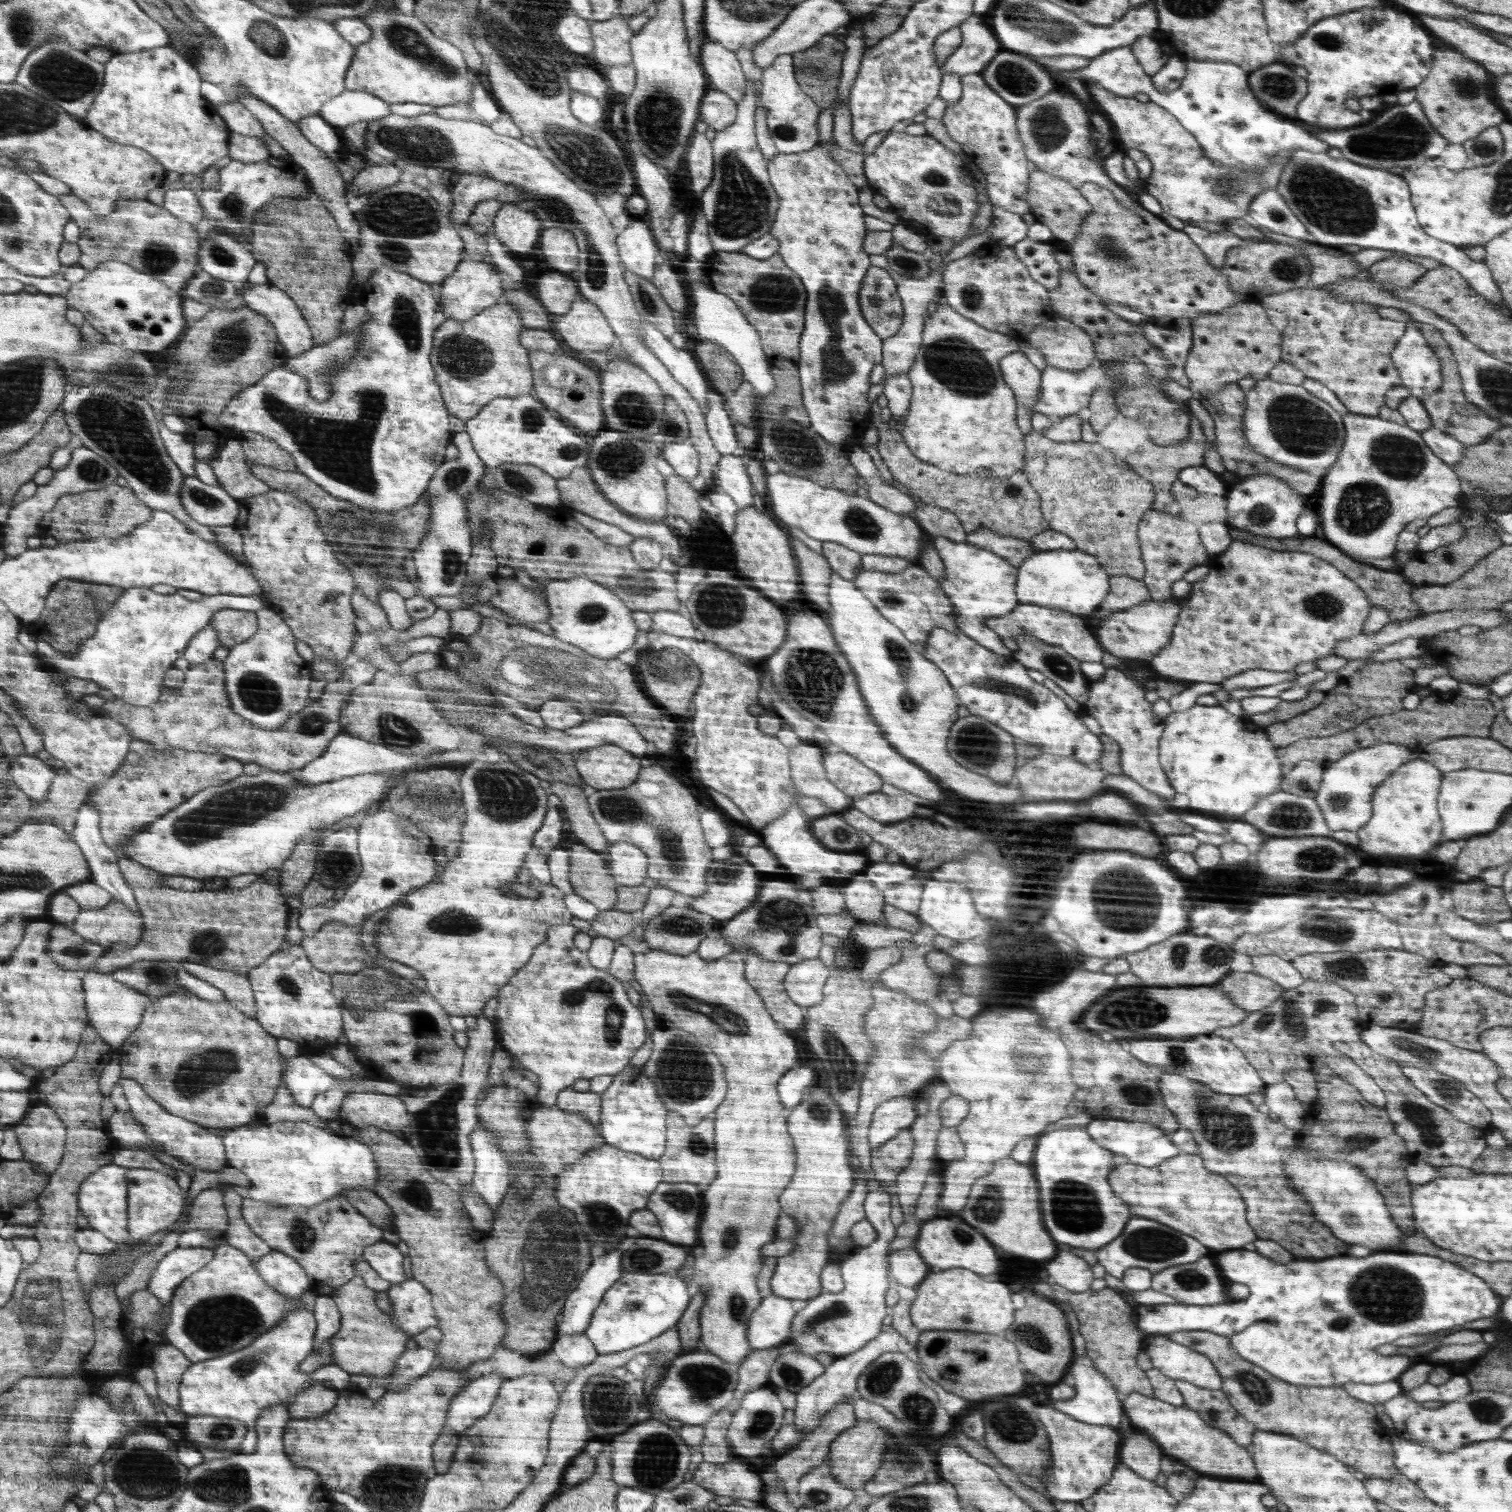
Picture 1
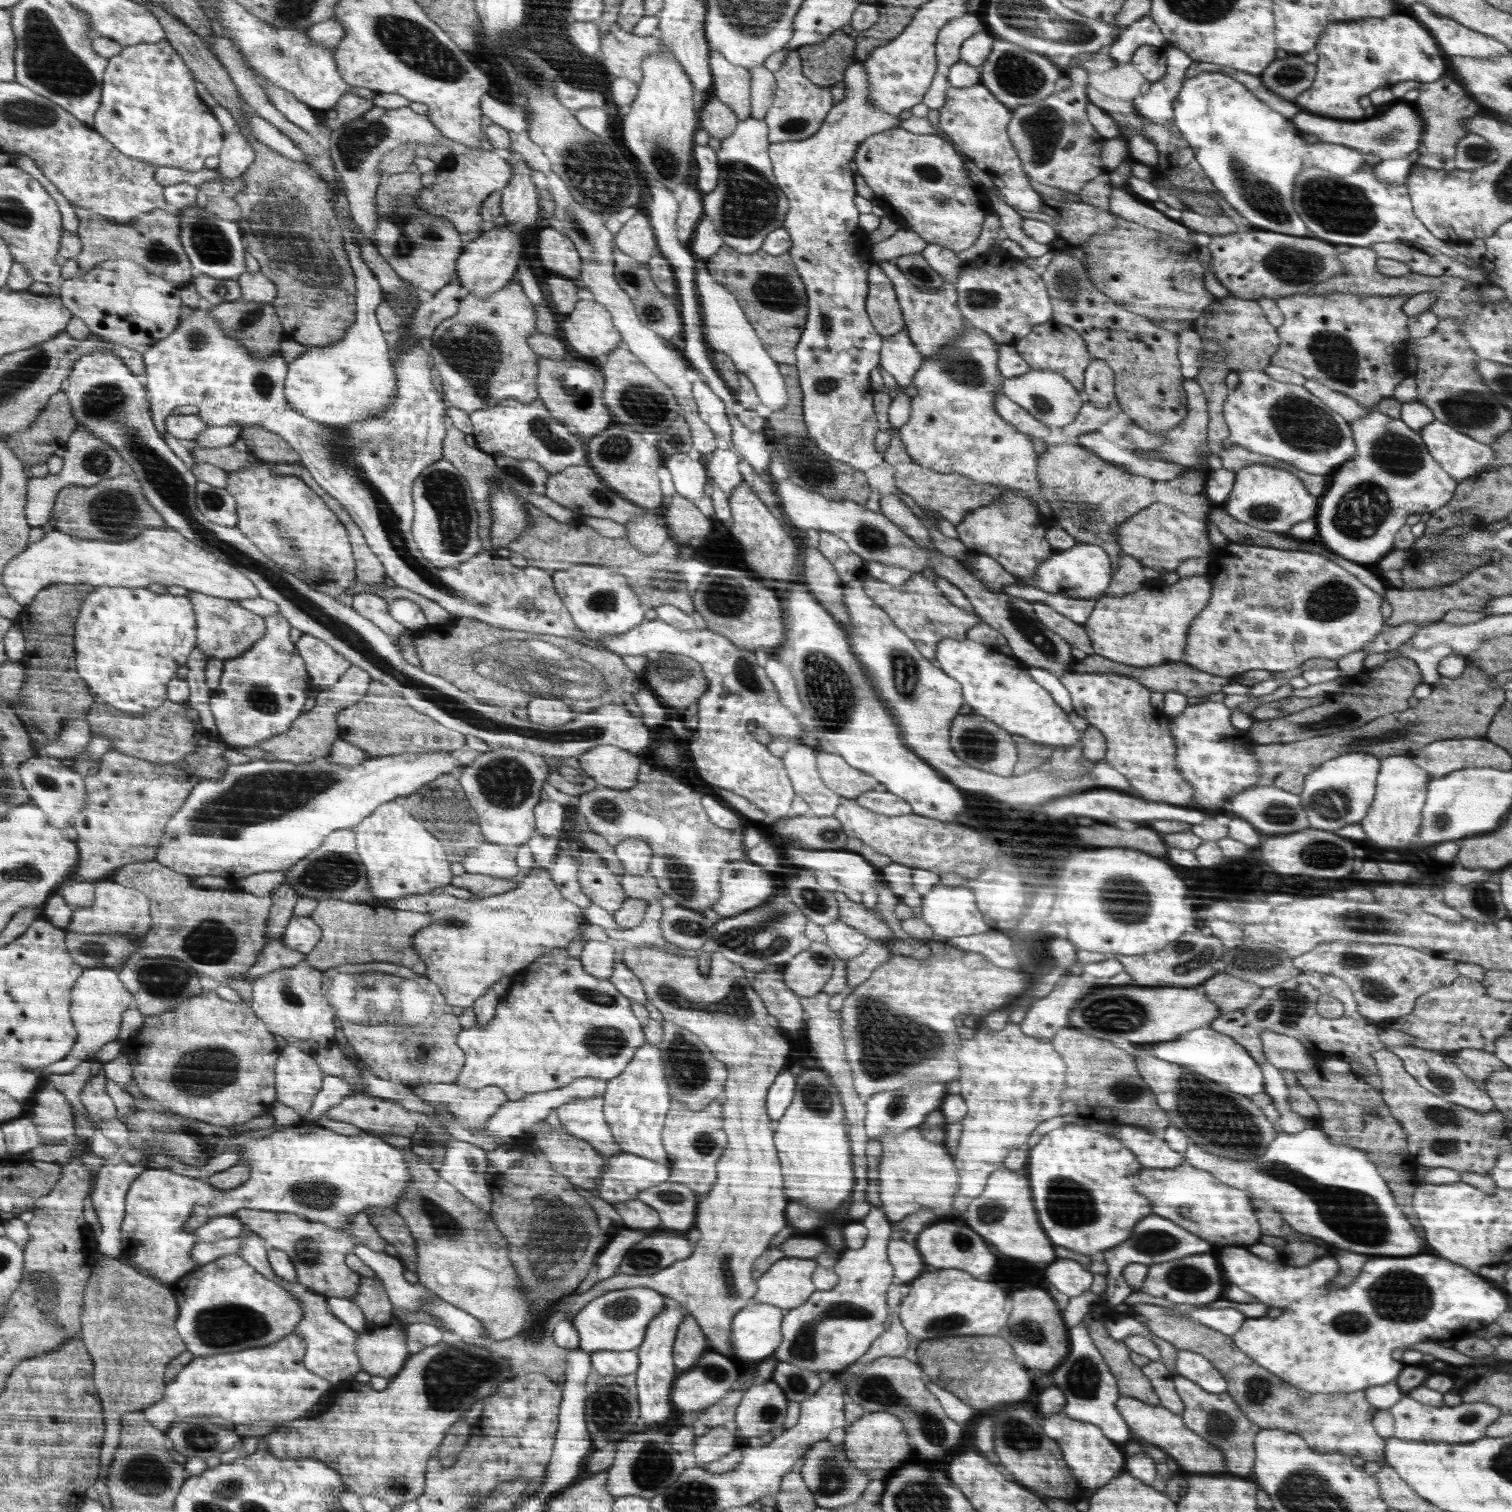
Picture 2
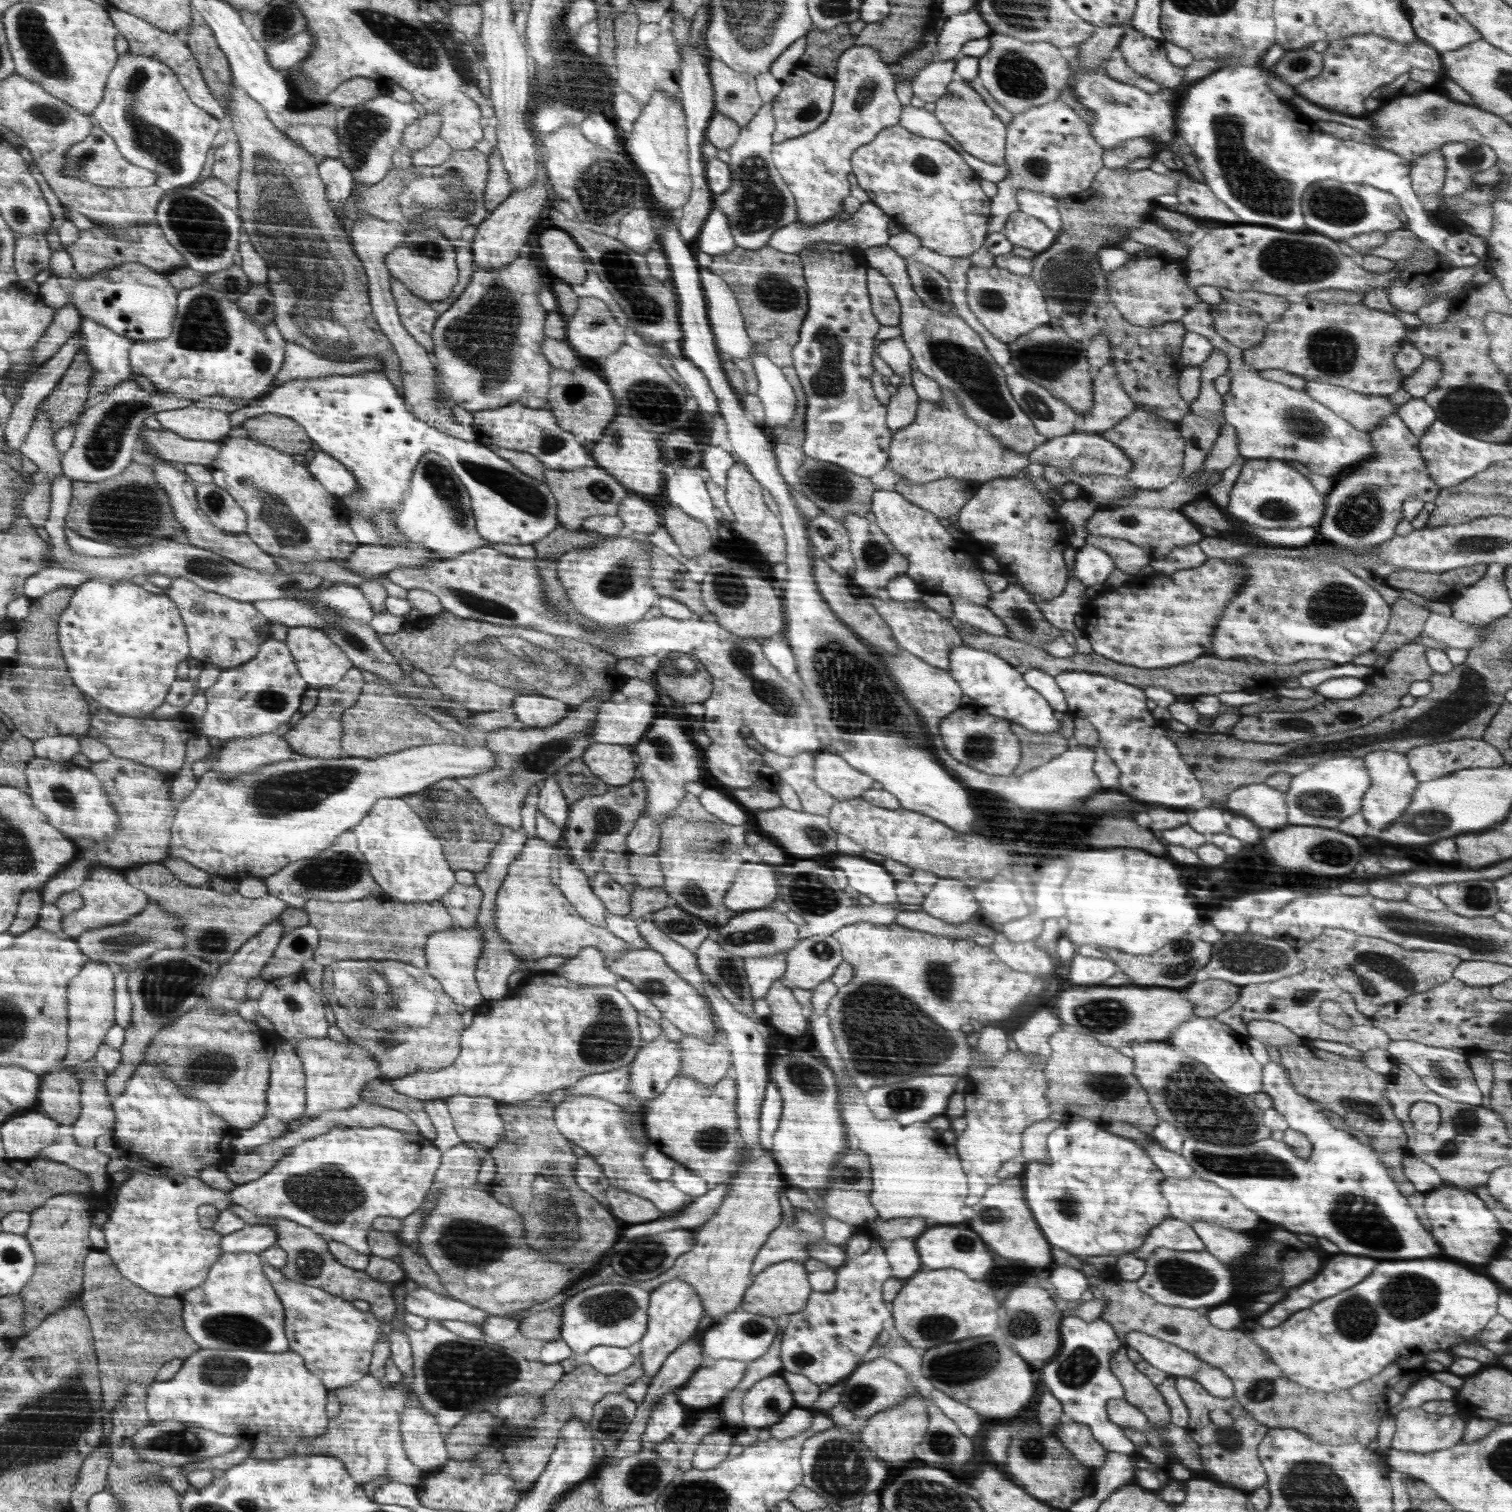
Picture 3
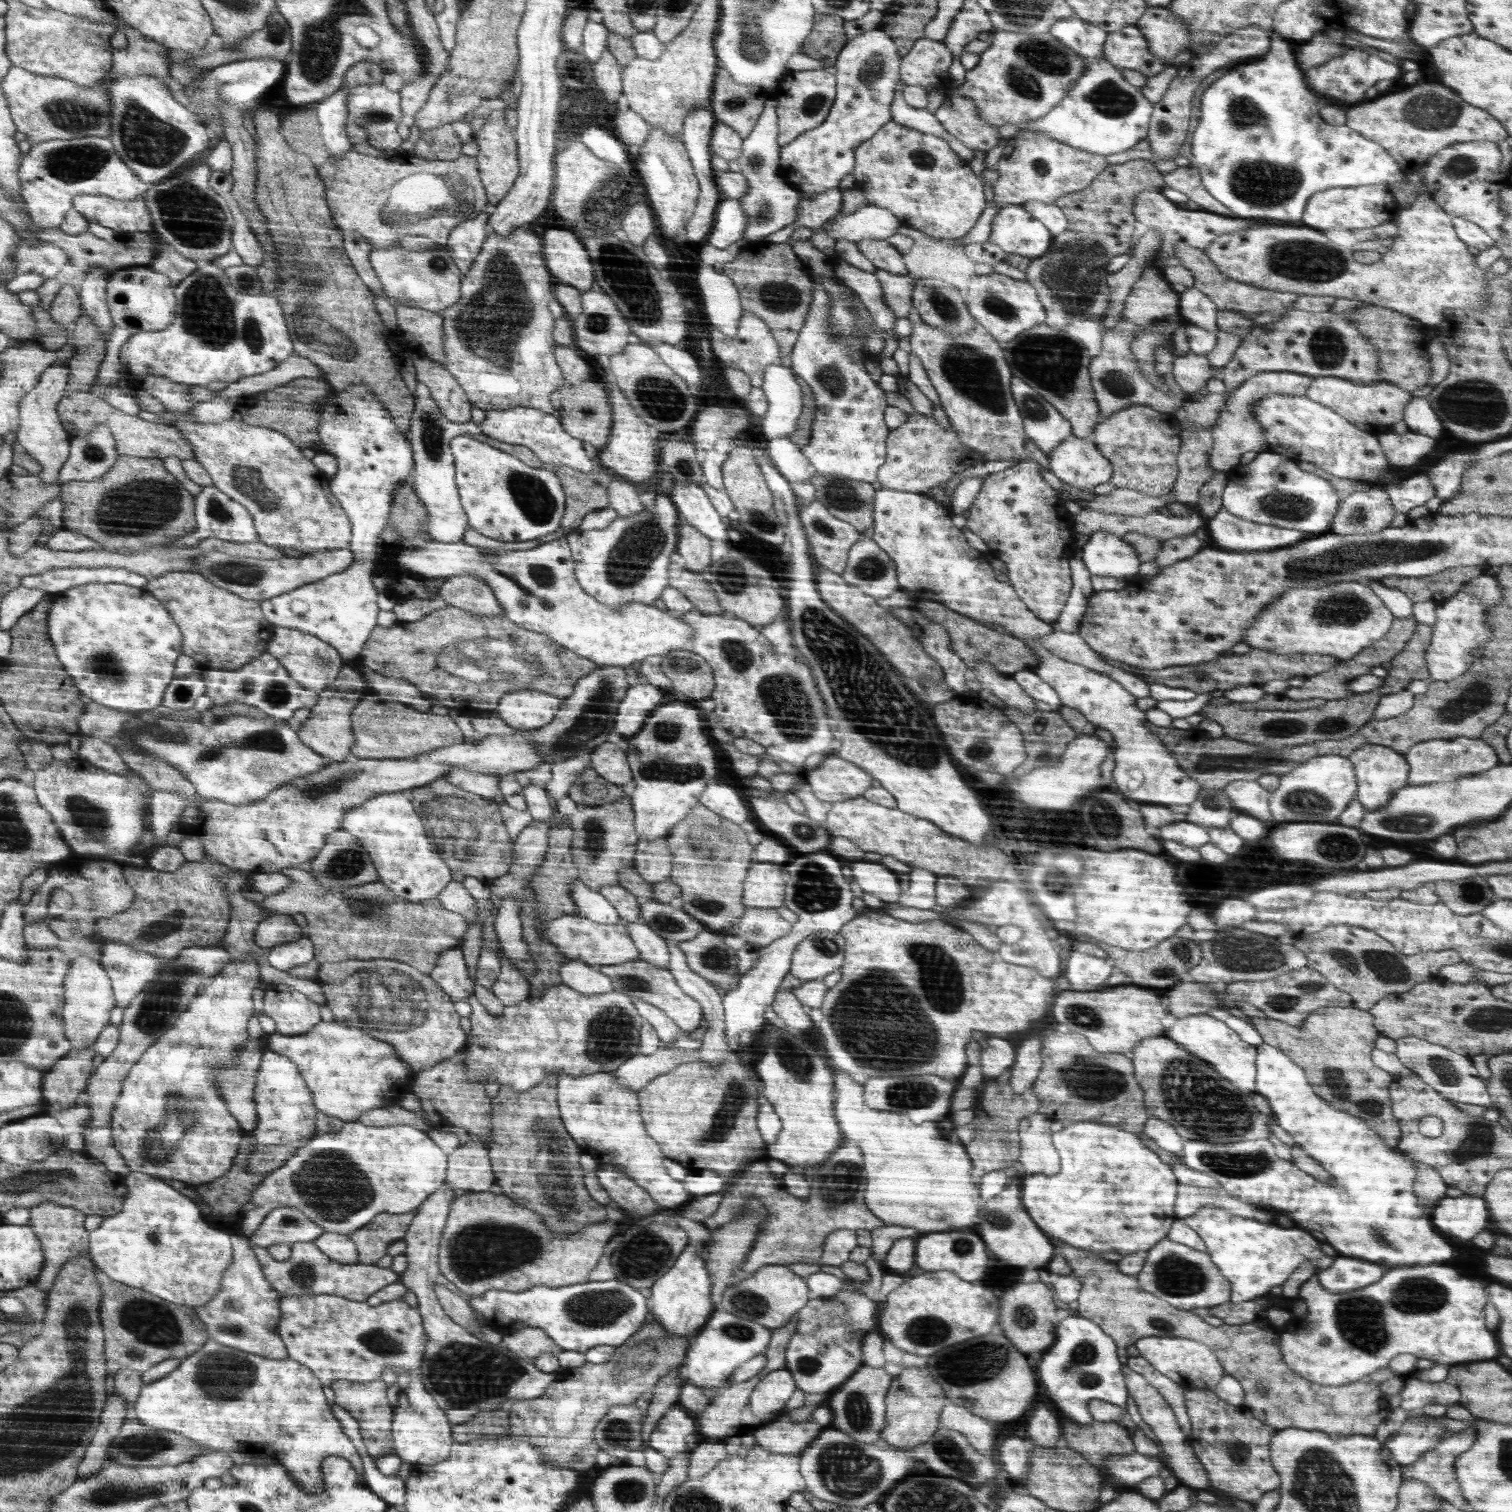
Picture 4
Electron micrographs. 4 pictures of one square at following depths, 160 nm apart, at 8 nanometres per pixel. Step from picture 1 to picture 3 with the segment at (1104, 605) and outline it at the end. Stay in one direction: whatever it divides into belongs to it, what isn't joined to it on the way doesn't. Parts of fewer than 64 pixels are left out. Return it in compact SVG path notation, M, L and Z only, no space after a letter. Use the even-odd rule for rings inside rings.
M1088 534L1085 541L1086 545L1106 551L1114 561L1116 568L1129 575L1140 574L1140 570L1148 565L1151 560L1142 548L1138 548L1122 539Z

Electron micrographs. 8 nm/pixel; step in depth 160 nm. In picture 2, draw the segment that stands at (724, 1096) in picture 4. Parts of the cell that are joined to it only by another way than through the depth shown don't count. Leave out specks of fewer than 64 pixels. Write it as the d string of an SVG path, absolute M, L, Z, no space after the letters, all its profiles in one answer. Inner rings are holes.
M671 1099L663 1126L662 1142L666 1148L667 1166L671 1169L670 1182L682 1183L696 1192L706 1194L716 1183L716 1162L724 1152L728 1139L722 1130L722 1102L714 1100L704 1110L692 1112L682 1102Z

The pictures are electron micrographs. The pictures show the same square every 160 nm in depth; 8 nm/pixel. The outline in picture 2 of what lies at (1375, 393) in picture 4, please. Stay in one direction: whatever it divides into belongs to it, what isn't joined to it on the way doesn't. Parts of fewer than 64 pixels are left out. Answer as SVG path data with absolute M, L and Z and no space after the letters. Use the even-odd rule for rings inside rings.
M1307 379L1304 388L1311 392L1313 396L1320 398L1334 412L1337 412L1346 423L1352 422L1362 416L1376 411L1376 407L1362 408L1360 404L1356 404L1352 398L1348 398L1344 394L1330 390L1327 386L1320 384L1318 380Z

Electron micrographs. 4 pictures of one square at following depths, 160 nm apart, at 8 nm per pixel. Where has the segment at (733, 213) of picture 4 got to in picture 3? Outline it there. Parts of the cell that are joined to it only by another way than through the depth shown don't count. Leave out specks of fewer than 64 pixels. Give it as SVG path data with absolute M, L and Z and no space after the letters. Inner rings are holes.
M715 208L711 212L707 222L704 223L700 231L698 248L702 252L716 256L716 254L724 254L736 248L736 243L727 220L728 217L725 217L723 210Z

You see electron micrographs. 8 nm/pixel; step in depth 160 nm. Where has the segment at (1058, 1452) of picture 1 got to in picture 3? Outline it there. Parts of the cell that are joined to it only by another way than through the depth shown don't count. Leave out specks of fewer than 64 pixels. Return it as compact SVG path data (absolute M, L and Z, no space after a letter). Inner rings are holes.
M1063 1419L1055 1430L1054 1436L1073 1452L1074 1458L1094 1472L1098 1472L1107 1459L1108 1448L1100 1444L1090 1432L1087 1424L1080 1424L1069 1419Z

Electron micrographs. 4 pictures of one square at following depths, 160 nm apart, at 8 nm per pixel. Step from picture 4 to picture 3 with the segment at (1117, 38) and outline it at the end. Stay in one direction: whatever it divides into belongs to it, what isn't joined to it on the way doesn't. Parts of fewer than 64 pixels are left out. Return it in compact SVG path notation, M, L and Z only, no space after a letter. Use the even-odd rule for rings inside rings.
M1128 27L1115 55L1121 56L1127 66L1141 77L1154 80L1163 88L1172 88L1186 77L1186 68L1178 68L1166 57L1164 43Z

